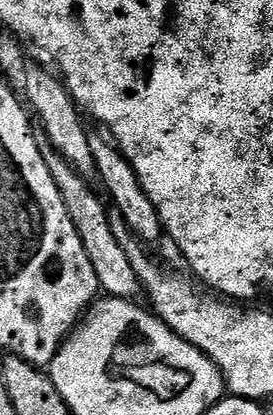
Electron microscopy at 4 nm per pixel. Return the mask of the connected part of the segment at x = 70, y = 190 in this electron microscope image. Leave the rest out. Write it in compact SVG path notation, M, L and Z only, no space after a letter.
M40 143L41 158L45 158L45 166L49 166L49 174L53 174L53 182L57 182L57 190L61 194L61 202L65 202L65 210L69 210L69 218L73 218L73 226L81 238L81 246L85 246L85 254L89 254L89 262L93 262L93 274L97 274L100 289L108 297L117 300L135 300L140 295L141 287L136 271L129 262L128 255L121 250L116 235L109 224L108 205L99 201L99 196L90 188L88 181L80 176L53 146Z

